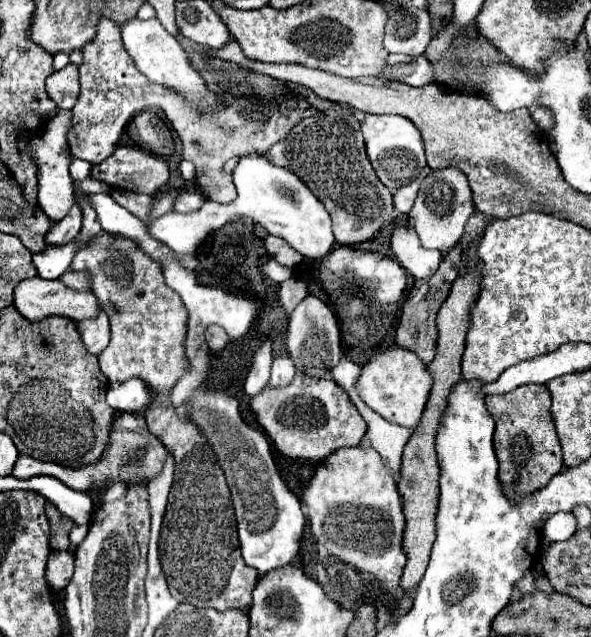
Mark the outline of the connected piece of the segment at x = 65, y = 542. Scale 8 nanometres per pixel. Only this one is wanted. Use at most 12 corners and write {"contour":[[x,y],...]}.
{"contour":[[47,502],[51,550],[69,550],[69,530],[75,526]]}

